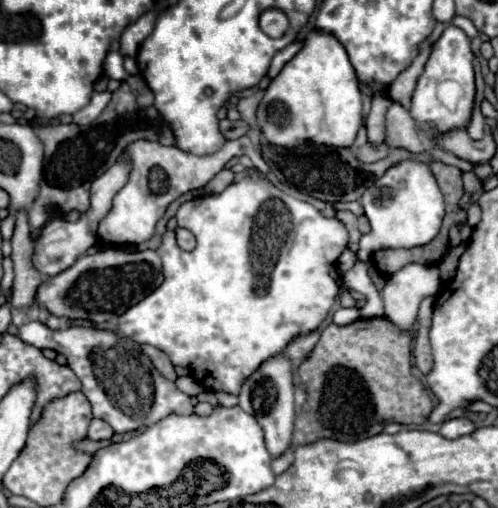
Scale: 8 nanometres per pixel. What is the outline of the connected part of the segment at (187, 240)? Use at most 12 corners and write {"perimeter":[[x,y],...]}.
{"perimeter":[[174,217],[168,221],[168,229],[176,232],[181,249],[195,248],[194,235],[187,229],[179,228]]}

